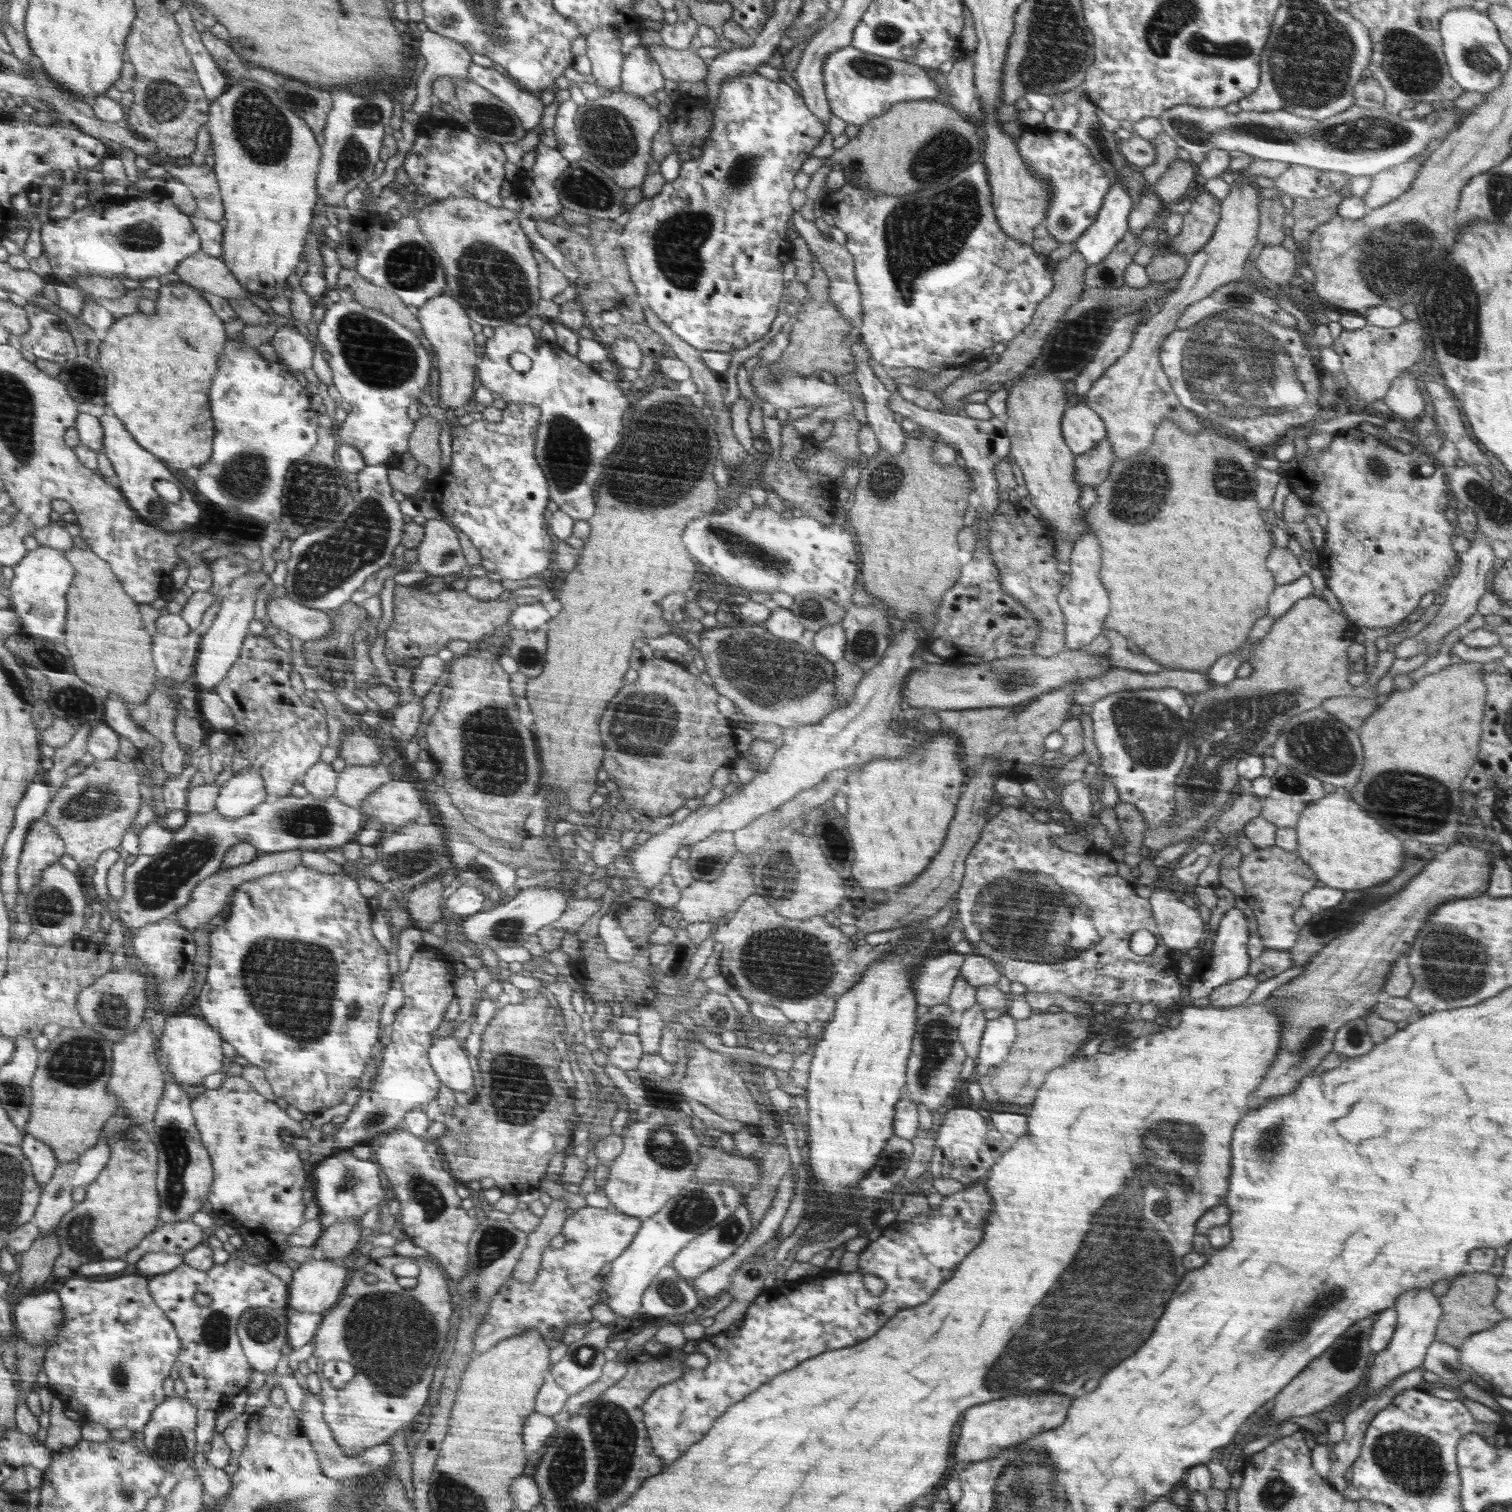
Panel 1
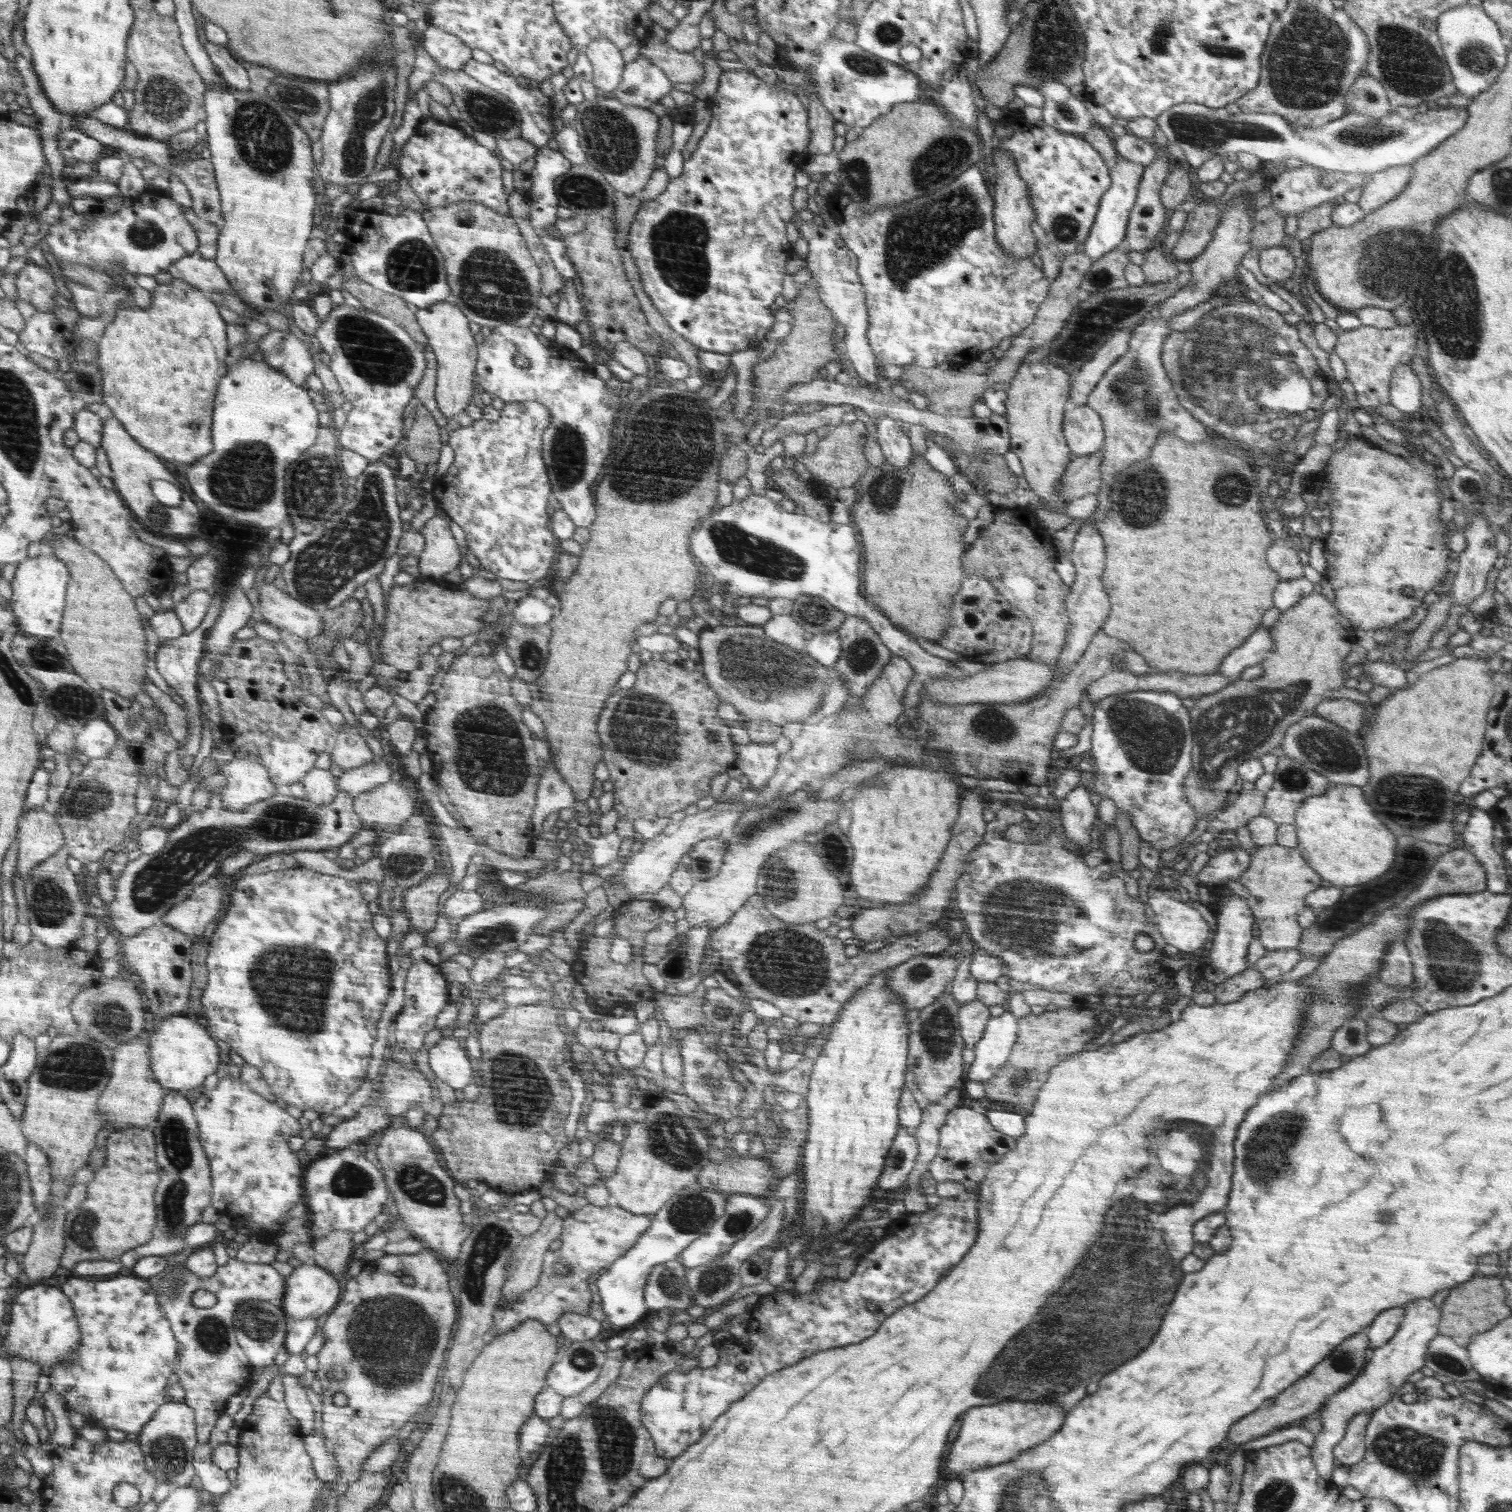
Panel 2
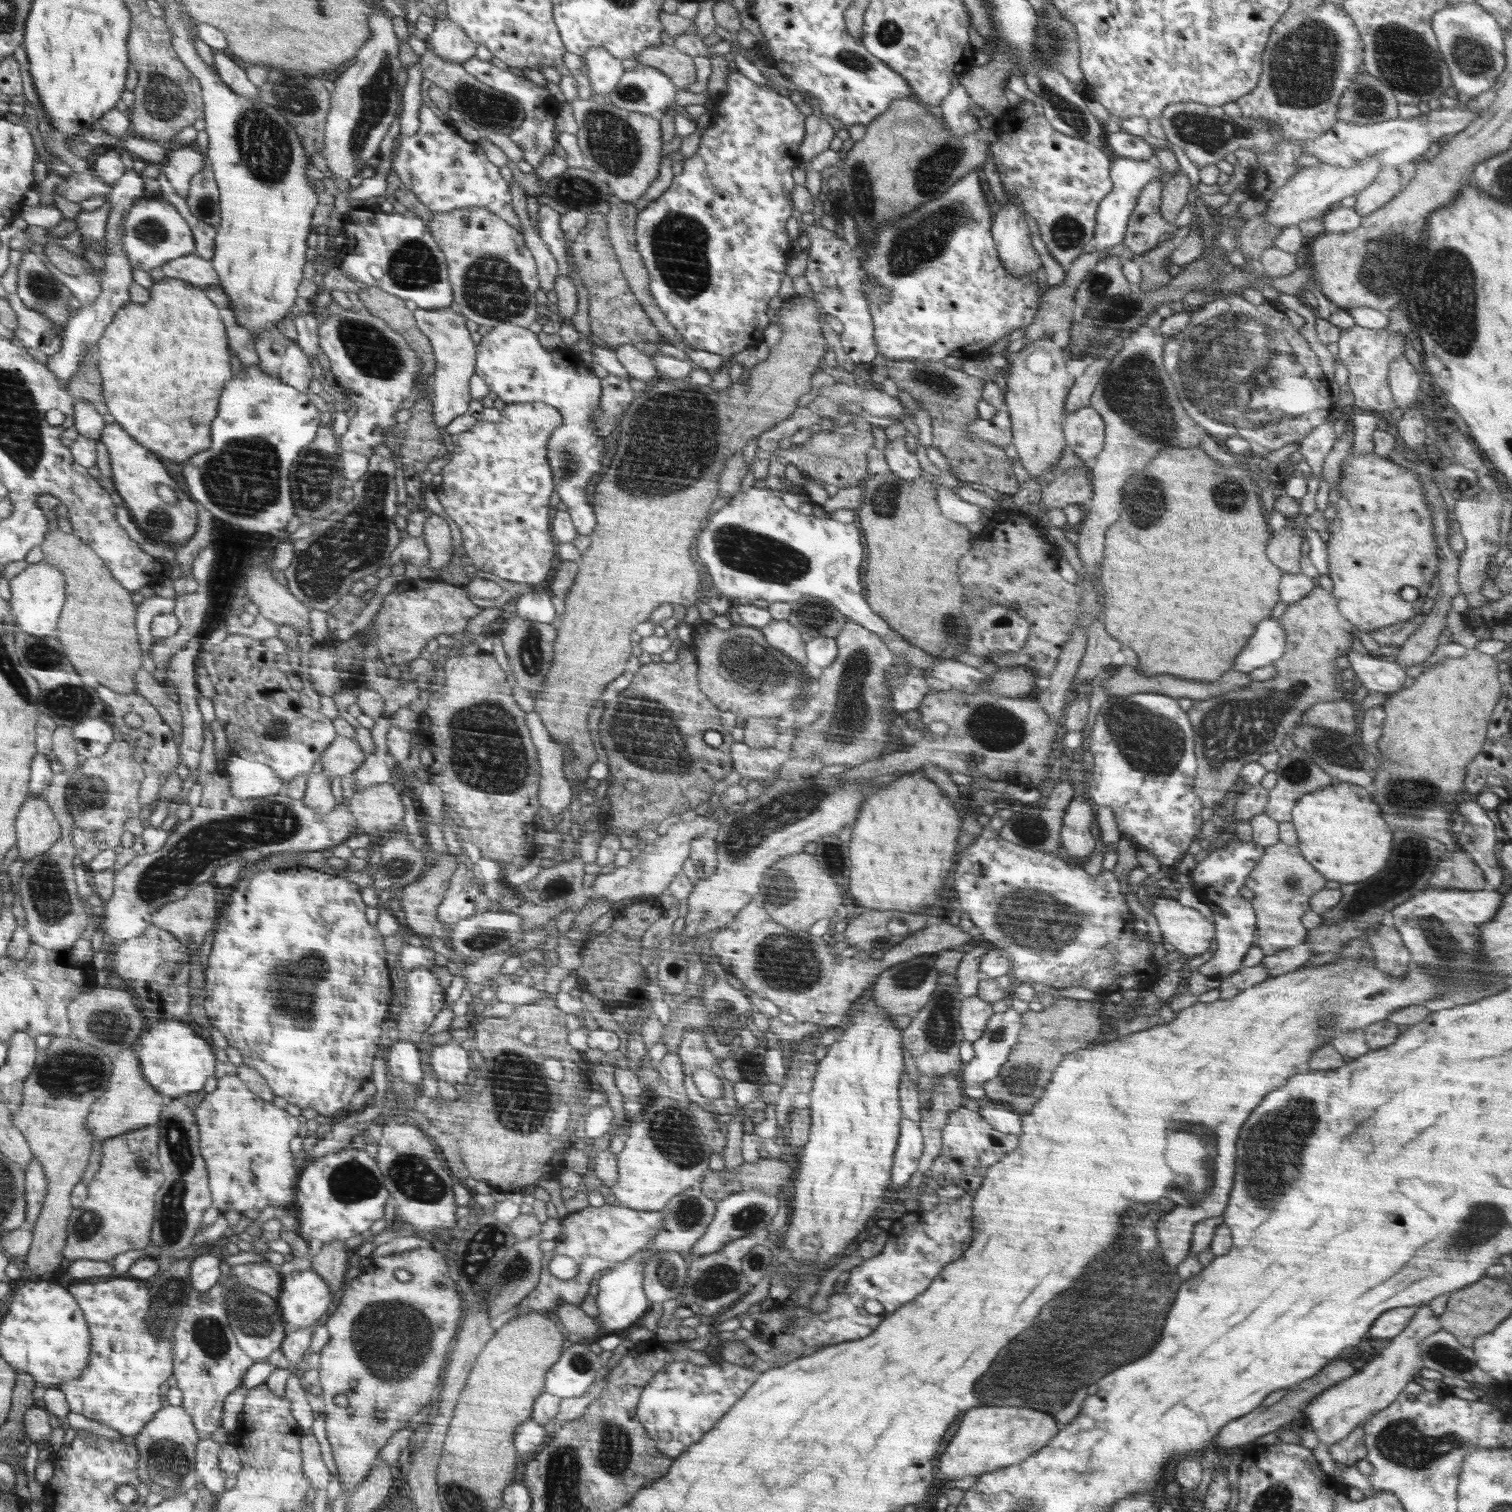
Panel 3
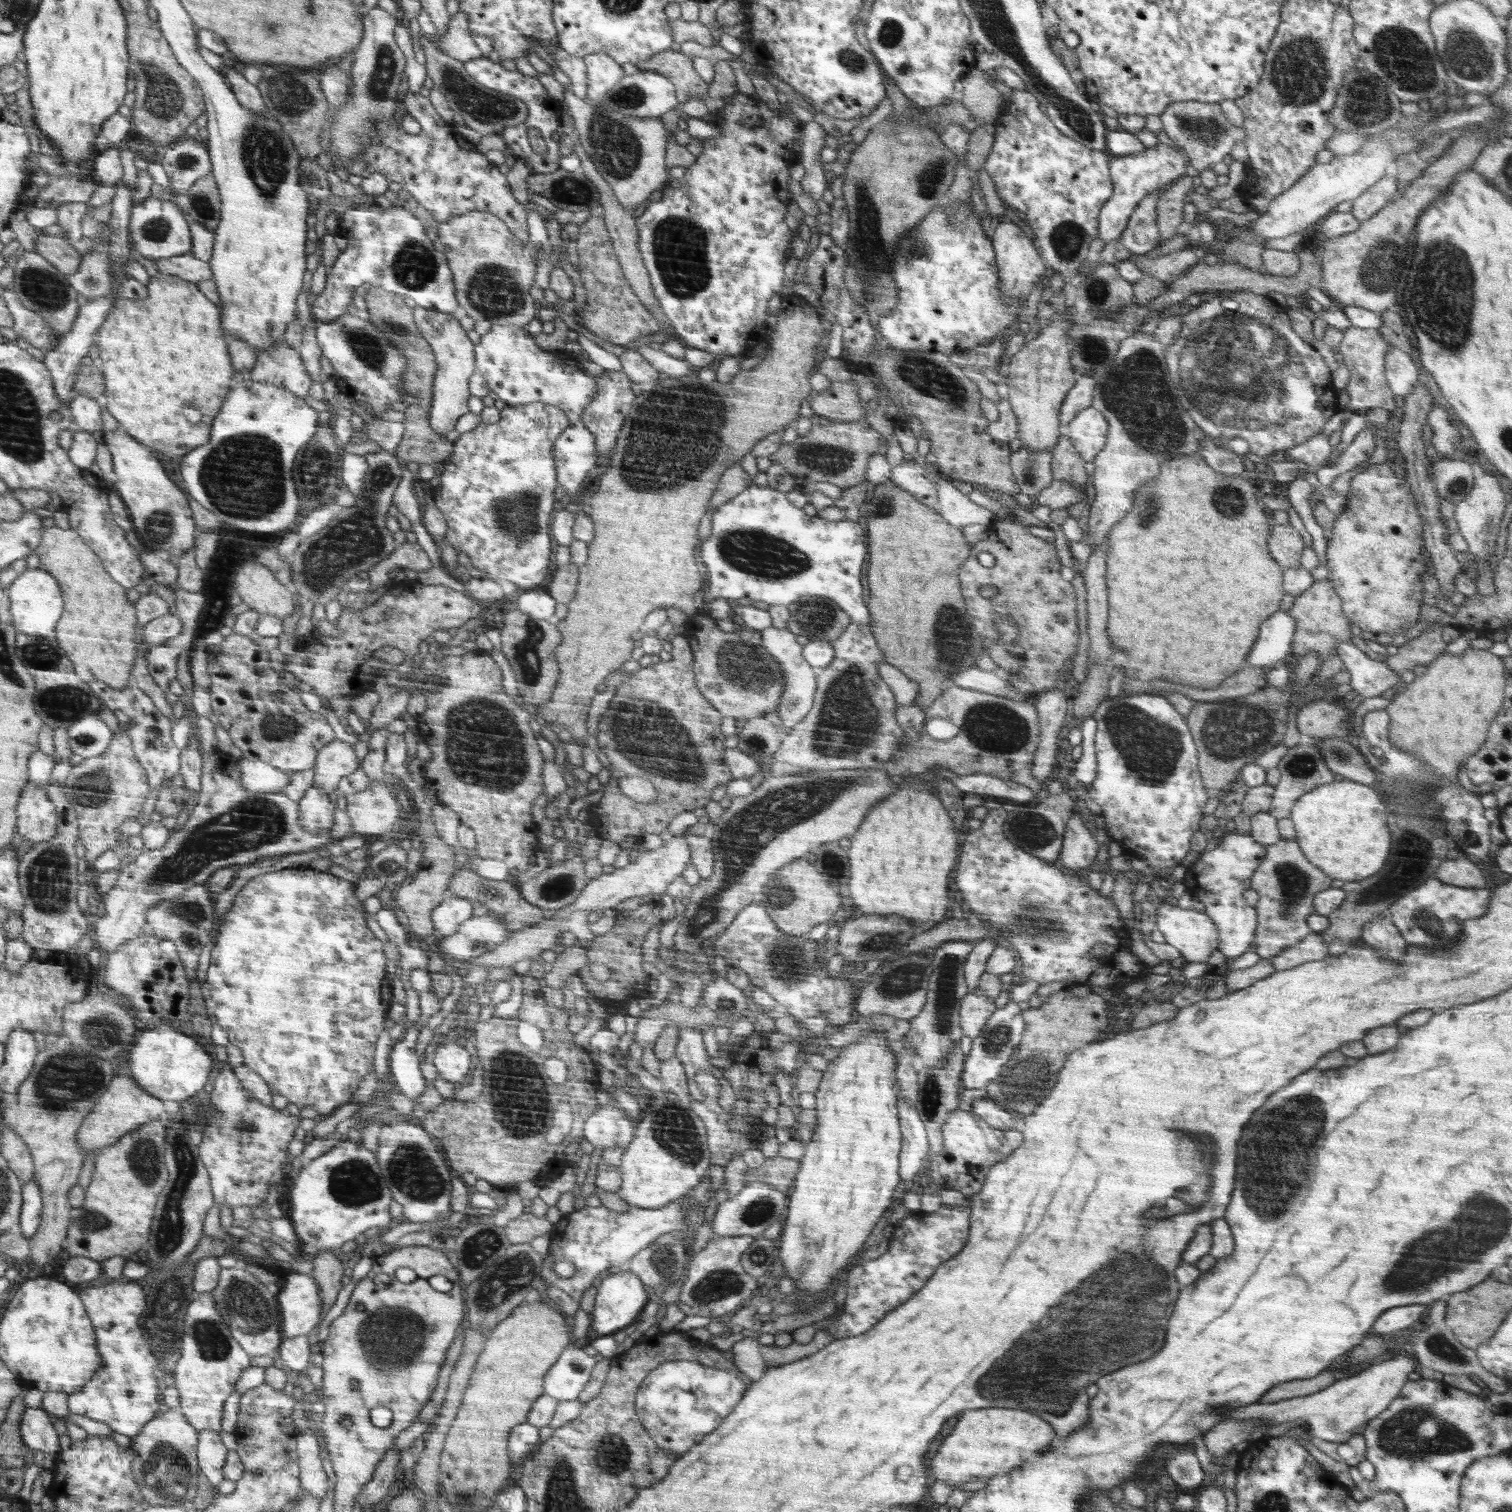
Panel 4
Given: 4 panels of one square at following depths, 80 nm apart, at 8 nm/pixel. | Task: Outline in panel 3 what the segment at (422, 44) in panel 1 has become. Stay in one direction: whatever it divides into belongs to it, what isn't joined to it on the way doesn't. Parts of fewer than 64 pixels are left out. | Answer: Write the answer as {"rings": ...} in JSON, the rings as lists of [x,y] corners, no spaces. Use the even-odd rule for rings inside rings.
{"rings":[[[442,17],[435,22],[434,31],[428,36],[426,45],[434,56],[452,64],[462,64],[472,59],[478,47],[459,24]]]}

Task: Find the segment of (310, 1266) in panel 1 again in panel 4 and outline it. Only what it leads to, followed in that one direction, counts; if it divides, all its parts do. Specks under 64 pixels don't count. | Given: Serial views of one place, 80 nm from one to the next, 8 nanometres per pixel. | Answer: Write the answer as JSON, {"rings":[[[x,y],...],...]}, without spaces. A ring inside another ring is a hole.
{"rings":[[[292,1272],[278,1293],[284,1314],[286,1338],[310,1334],[320,1322],[324,1306],[321,1286],[310,1275]]]}

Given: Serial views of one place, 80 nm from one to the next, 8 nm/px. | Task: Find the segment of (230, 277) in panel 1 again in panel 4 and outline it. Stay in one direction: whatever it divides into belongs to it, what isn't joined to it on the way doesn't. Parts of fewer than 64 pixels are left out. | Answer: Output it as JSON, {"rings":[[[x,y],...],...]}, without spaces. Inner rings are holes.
{"rings":[[[191,252],[172,259],[160,259],[156,263],[160,272],[179,276],[193,283],[206,282],[213,278],[208,261],[198,260]]]}

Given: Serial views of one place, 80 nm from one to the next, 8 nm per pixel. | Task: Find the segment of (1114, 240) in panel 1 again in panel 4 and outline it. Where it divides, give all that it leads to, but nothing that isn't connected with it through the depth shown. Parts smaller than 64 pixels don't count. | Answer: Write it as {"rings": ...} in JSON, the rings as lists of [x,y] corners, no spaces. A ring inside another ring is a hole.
{"rings":[[[1158,143],[1154,148],[1144,149],[1138,154],[1113,156],[1110,159],[1110,176],[1113,177],[1113,196],[1101,208],[1100,234],[1098,238],[1105,243],[1120,240],[1122,231],[1127,227],[1130,215],[1136,210],[1147,194],[1159,192],[1170,187],[1186,175],[1186,163],[1189,156],[1178,146],[1174,148],[1166,143]]]}

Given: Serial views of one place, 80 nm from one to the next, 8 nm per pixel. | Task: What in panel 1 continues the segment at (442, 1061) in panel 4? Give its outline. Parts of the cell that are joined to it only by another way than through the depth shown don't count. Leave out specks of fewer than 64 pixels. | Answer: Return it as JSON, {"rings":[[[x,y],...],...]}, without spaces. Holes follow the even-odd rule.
{"rings":[[[448,1035],[447,1038],[434,1040],[429,1051],[430,1065],[438,1074],[441,1083],[452,1091],[472,1089],[472,1068],[466,1052],[460,1048],[458,1040]]]}

